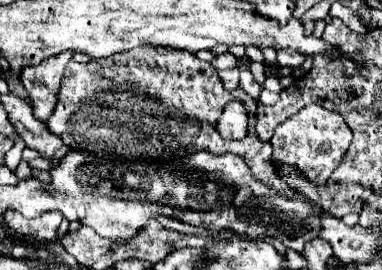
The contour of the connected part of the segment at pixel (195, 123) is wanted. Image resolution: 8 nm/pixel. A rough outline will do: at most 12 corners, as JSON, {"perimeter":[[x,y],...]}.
{"perimeter":[[186,50],[68,62],[46,126],[72,150],[134,160],[240,156],[280,196],[254,126],[216,130],[226,90]]}

